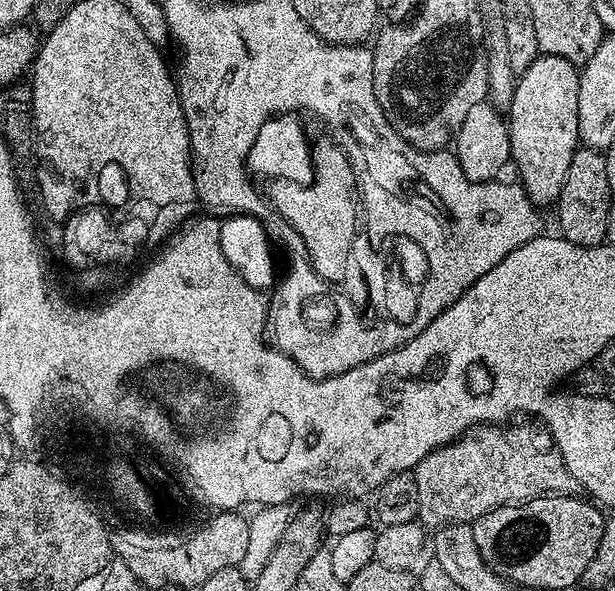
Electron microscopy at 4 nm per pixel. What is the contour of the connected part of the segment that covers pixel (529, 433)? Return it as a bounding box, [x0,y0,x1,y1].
[413,423,577,530]

